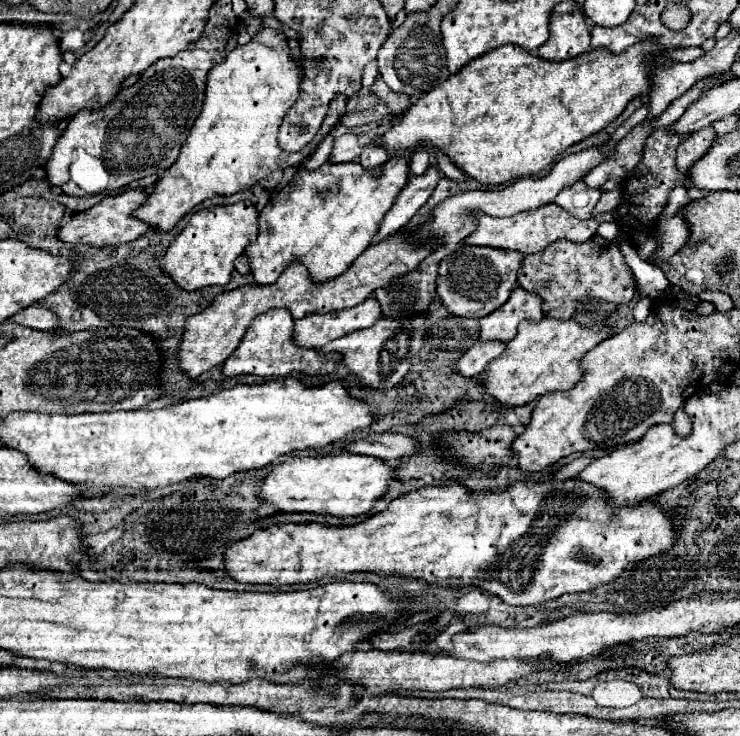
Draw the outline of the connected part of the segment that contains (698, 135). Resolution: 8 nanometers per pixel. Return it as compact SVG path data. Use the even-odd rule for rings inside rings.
M712 126L702 128L692 132L692 136L688 136L686 140L682 140L682 144L678 146L678 158L676 164L680 166L680 172L686 176L688 168L700 158L704 156L704 152L708 152L712 140L716 138L716 130Z

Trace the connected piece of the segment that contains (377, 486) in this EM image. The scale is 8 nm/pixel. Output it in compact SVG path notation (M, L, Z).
M340 454L340 456L292 456L284 464L278 464L260 484L256 496L264 502L270 502L280 512L300 512L300 514L324 514L324 516L364 516L374 502L386 492L388 482L394 478L394 470L386 466L382 460L372 456L356 456L356 454Z

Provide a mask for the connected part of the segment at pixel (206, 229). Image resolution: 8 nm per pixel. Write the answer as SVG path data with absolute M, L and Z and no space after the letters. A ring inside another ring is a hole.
M252 202L216 206L192 214L188 226L176 236L160 260L160 270L180 288L192 292L214 284L228 284L234 260L246 250L246 244L258 236L258 210Z

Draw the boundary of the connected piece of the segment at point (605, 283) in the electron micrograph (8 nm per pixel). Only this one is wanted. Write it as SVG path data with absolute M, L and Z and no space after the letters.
M594 236L588 242L572 244L558 240L544 252L528 256L528 292L540 296L544 316L570 320L576 306L592 298L602 298L614 304L628 304L634 298L634 280L624 256L614 242Z

